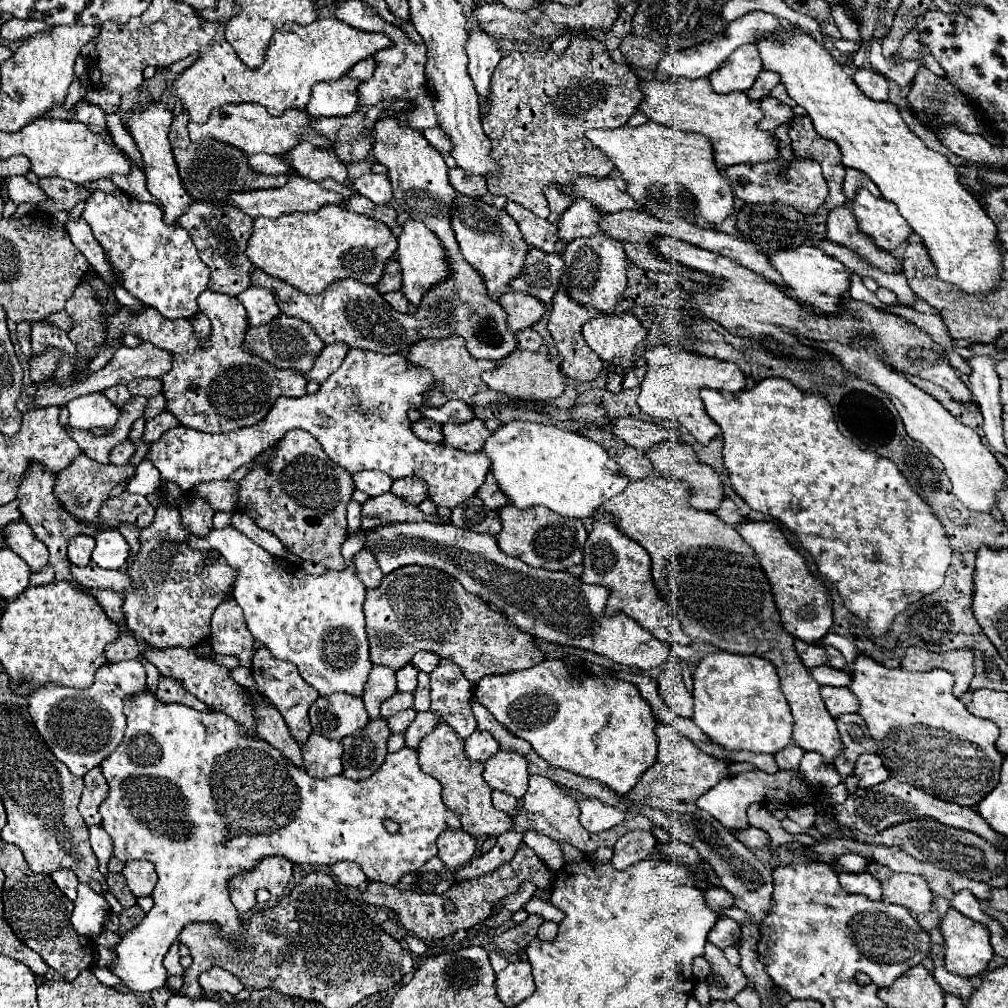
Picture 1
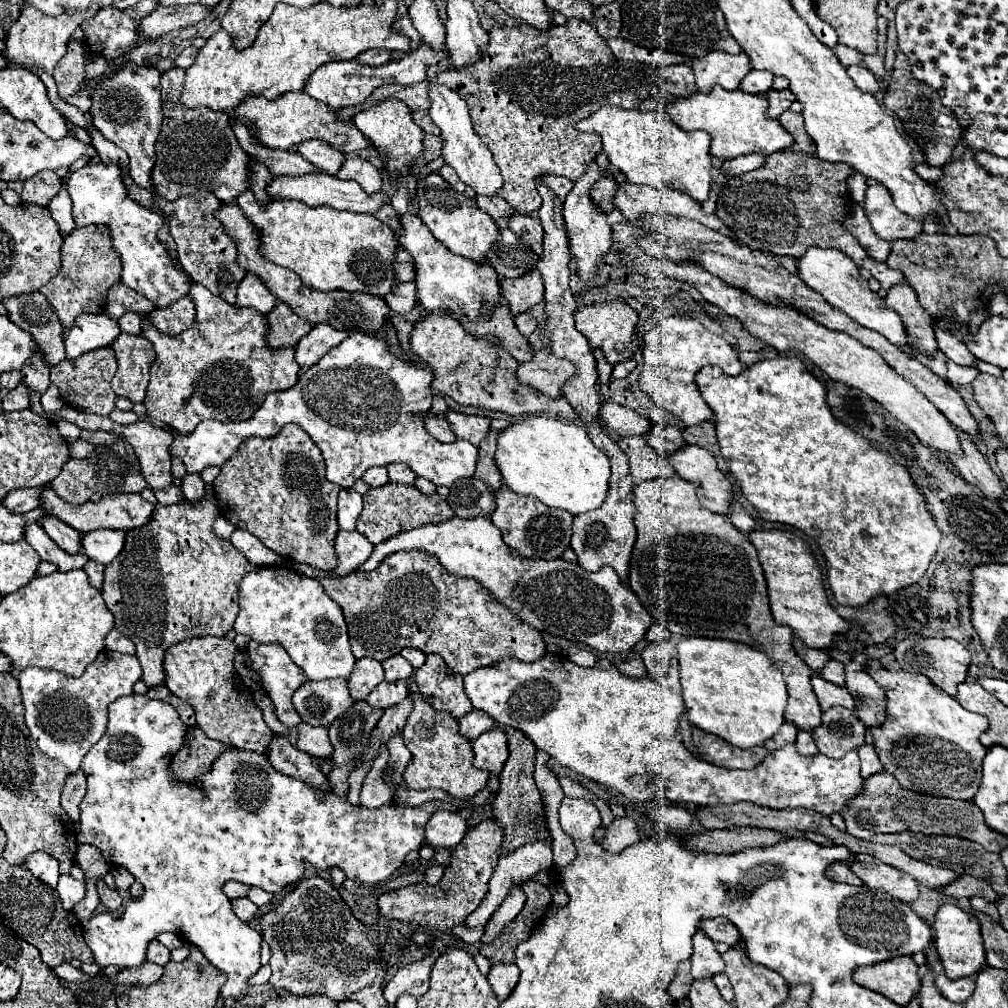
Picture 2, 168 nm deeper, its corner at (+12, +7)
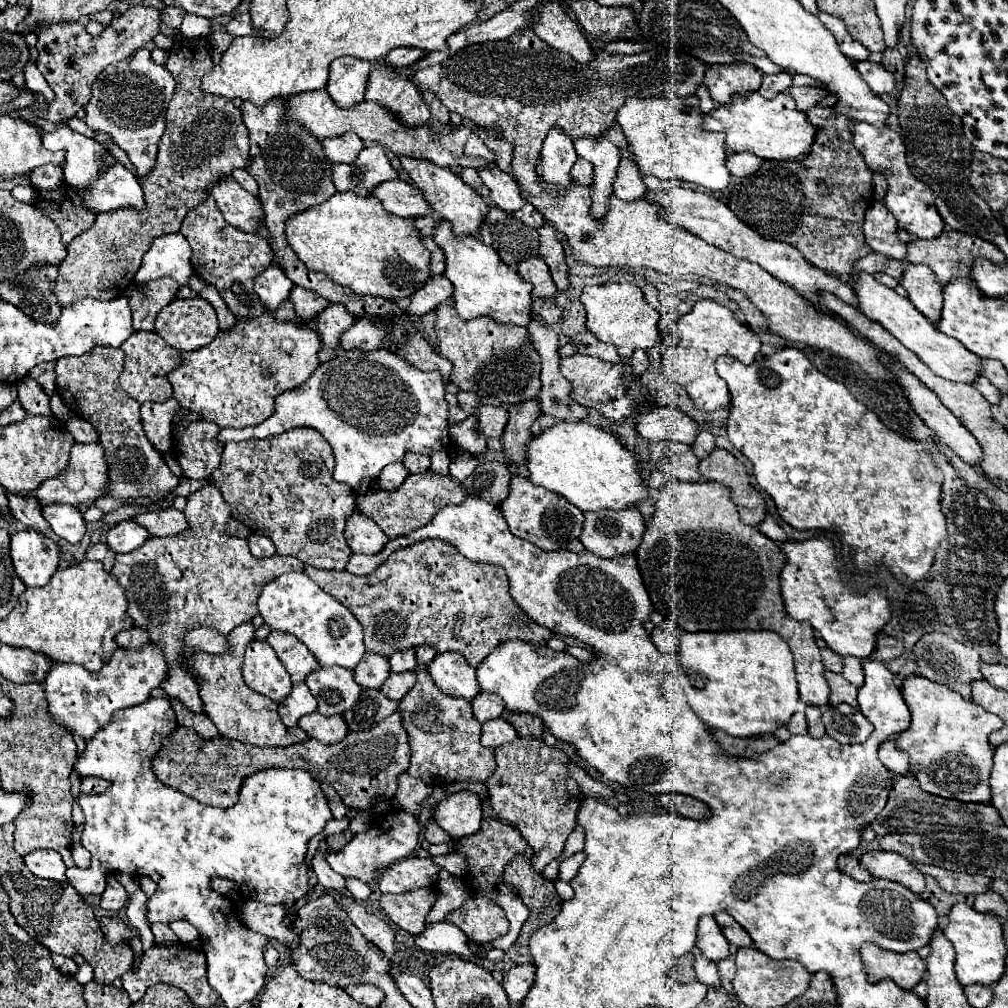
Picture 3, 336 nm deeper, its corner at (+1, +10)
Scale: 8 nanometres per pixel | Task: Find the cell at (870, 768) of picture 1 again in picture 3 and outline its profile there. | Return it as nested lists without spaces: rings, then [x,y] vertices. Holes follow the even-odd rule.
[[[888,739],[886,743],[882,743],[878,755],[880,755],[880,761],[882,761],[892,773],[896,773],[896,775],[906,775],[906,773],[908,773],[908,769],[910,769],[910,765],[908,765],[908,755],[896,747],[894,739]]]

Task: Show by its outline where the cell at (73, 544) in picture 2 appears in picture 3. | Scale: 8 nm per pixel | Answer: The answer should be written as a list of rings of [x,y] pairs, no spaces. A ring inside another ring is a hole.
[[[60,503],[42,505],[42,517],[48,521],[52,531],[58,537],[66,539],[68,543],[80,543],[80,539],[86,533],[82,513],[72,505],[60,505]]]

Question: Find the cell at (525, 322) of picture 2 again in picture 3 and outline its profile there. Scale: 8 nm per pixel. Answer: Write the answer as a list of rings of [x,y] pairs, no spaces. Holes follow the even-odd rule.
[[[534,299],[532,313],[538,315],[546,325],[550,325],[550,323],[556,323],[560,319],[562,309],[554,303],[554,299]]]

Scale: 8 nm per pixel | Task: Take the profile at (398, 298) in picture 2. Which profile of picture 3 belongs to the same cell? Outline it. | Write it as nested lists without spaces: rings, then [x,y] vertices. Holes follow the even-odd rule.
[[[432,277],[420,291],[412,295],[408,307],[410,315],[426,315],[434,311],[442,301],[452,297],[452,283],[446,277]]]

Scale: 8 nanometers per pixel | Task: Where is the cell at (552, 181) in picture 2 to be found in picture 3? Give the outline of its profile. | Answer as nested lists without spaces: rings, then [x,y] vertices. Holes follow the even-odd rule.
[[[578,157],[578,161],[574,163],[570,175],[572,175],[572,179],[574,179],[576,183],[580,183],[580,185],[586,187],[586,185],[590,185],[590,183],[594,181],[594,165],[592,165],[590,161]]]

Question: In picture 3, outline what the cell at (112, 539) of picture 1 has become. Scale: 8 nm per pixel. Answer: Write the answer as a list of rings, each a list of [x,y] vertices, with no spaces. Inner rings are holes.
[[[130,519],[130,521],[122,521],[116,527],[112,527],[106,535],[106,543],[116,553],[128,553],[128,551],[134,551],[136,547],[140,547],[148,537],[150,537],[150,533],[140,523]]]

